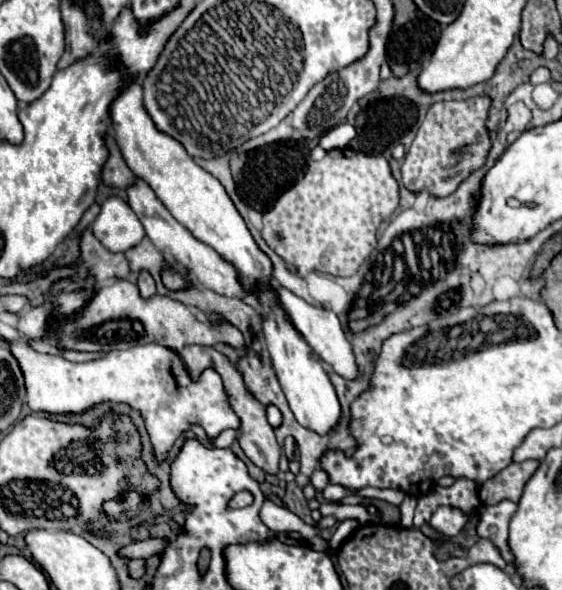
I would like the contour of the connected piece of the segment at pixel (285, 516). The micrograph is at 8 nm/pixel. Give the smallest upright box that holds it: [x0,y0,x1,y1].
[260,499,316,539]

